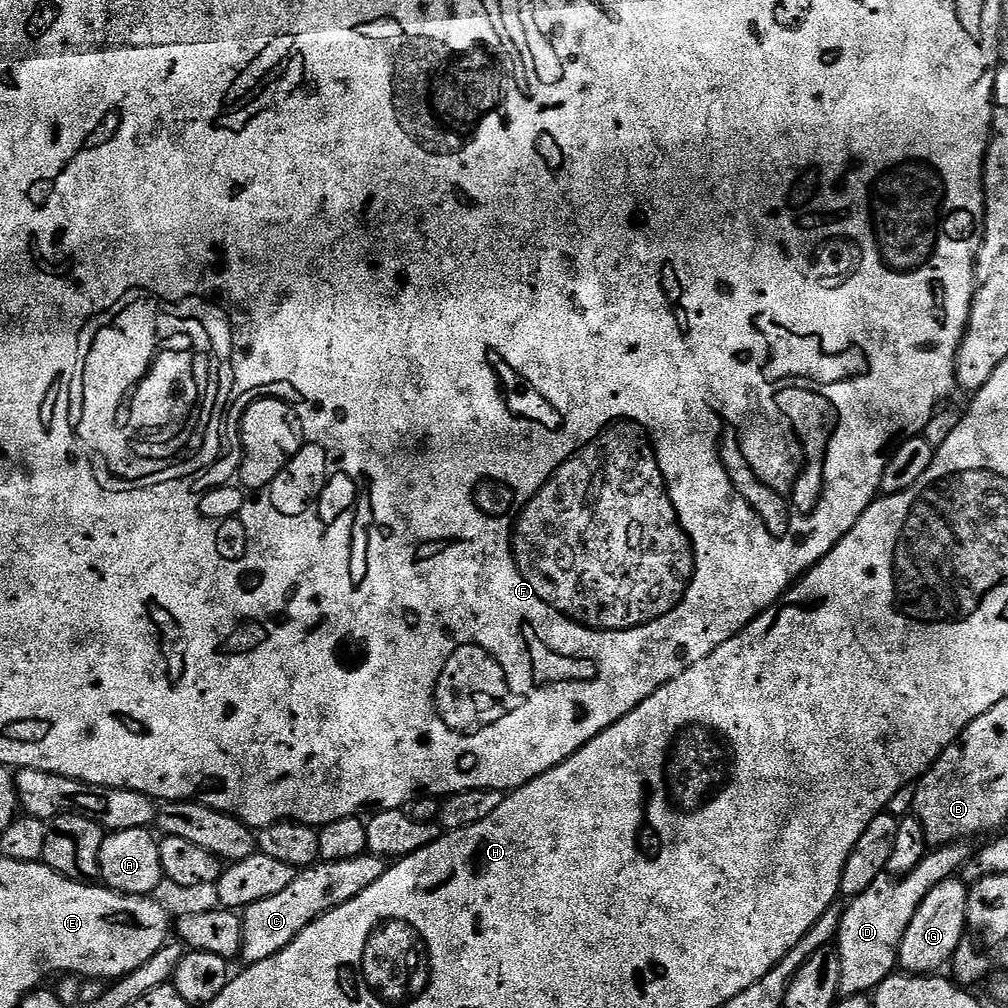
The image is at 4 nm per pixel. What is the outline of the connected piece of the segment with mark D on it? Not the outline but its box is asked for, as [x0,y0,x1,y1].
[834,842,970,996]

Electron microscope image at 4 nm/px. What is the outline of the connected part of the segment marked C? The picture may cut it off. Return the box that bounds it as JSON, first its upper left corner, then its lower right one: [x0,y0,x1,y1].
[239,854,390,965]

